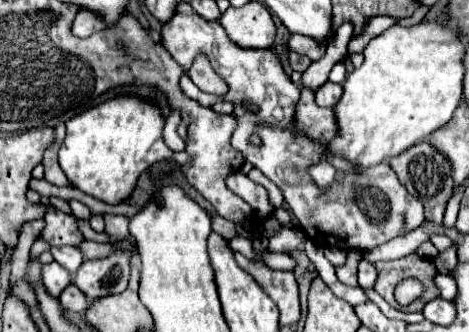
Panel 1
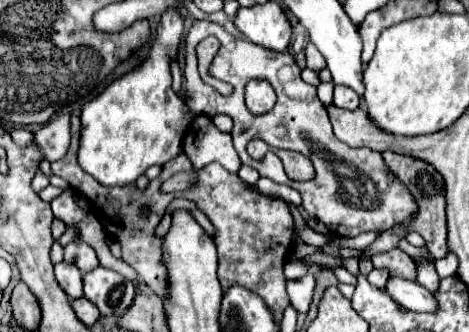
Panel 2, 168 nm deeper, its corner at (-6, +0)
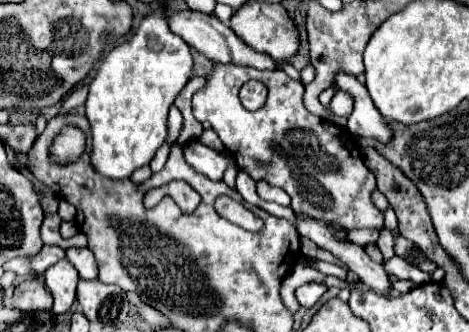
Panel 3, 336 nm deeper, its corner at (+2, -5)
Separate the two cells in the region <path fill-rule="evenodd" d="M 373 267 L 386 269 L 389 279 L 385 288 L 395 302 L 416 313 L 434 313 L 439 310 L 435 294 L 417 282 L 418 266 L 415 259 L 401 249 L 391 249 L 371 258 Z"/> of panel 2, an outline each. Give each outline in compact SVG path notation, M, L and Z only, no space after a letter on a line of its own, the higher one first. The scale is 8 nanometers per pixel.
M399 248L373 255L371 260L376 269L386 269L389 278L404 278L417 282L418 266L416 260Z
M389 278L387 280L385 285L387 293L407 310L416 313L434 313L439 310L435 294L418 282L404 278Z

